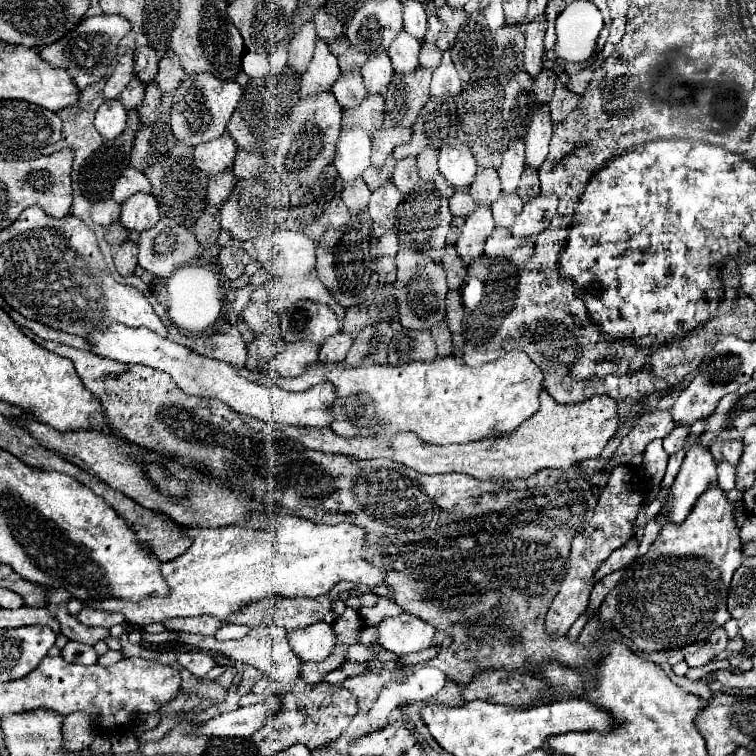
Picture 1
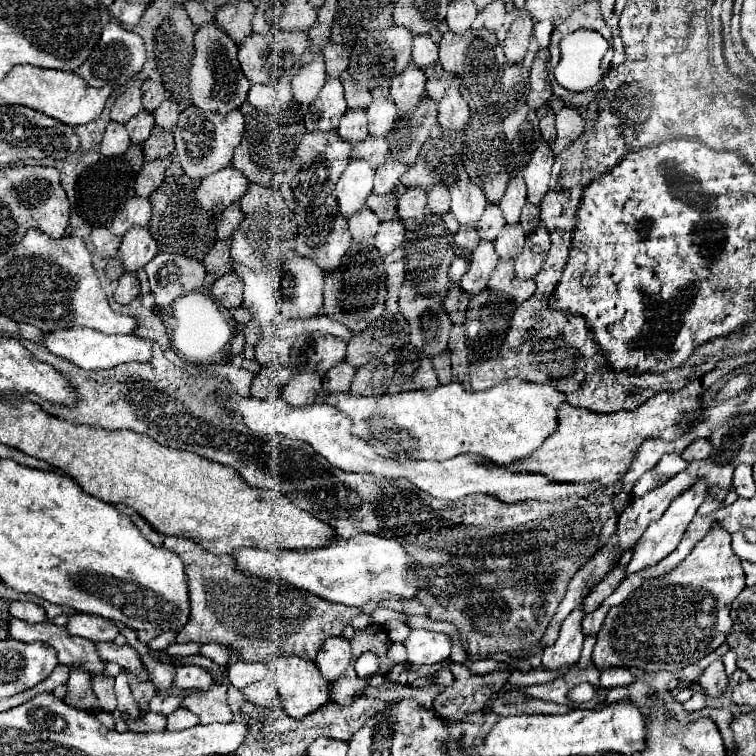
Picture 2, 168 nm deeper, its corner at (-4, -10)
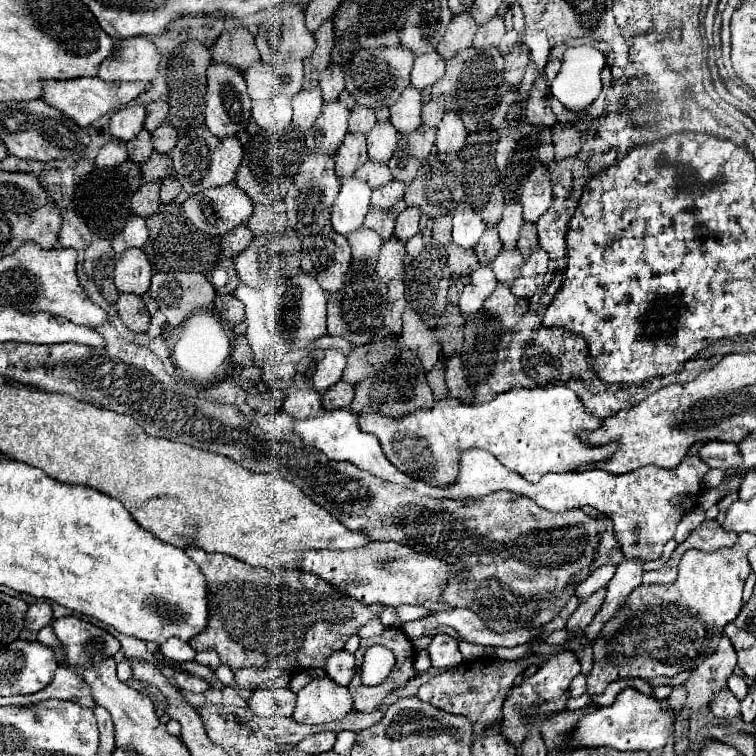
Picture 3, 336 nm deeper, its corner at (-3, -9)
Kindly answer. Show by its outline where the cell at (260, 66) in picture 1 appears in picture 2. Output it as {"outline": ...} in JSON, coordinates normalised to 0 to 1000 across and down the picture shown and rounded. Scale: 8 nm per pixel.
{"outline":[[[333,112],[331,123],[328,123],[328,134],[339,142],[347,144],[352,139],[352,134],[362,131],[362,115],[349,115],[349,112]]]}

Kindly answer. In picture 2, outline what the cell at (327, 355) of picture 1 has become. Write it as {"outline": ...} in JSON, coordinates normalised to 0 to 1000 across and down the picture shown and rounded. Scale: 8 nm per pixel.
{"outline":[[[452,478],[431,493],[426,515],[431,520],[460,520],[463,509],[466,509],[466,501],[468,501],[468,493],[471,493],[471,488],[463,480]]]}

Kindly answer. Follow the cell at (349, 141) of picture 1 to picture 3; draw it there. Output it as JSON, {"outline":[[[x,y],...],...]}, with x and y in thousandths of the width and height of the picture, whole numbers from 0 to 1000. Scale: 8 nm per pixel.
{"outline":[[[472,233],[459,235],[451,243],[451,251],[438,278],[440,302],[448,310],[462,310],[475,299],[480,299],[480,288],[488,278],[488,262],[491,262],[491,249],[483,238]]]}

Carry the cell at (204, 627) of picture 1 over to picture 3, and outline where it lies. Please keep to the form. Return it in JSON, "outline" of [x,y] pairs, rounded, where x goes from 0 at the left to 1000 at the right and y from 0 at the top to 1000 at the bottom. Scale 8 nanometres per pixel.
{"outline":[[[245,722],[245,730],[266,751],[276,775],[276,823],[266,839],[250,847],[250,854],[258,860],[284,857],[290,862],[290,870],[308,886],[319,881],[364,881],[380,889],[427,884],[430,870],[438,862],[451,860],[464,839],[472,839],[480,825],[485,825],[491,817],[499,817],[507,807],[504,799],[483,802],[470,791],[451,786],[443,775],[433,775],[430,767],[409,757],[388,751],[358,757],[353,751],[340,751],[298,733],[276,733],[261,722]]]}

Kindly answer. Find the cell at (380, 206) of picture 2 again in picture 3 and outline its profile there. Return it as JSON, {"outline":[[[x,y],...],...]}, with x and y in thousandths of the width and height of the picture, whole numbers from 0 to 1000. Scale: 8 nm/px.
{"outline":[[[491,275],[483,286],[483,299],[499,304],[507,317],[517,315],[520,312],[520,299],[522,299],[522,283],[517,283],[517,278]]]}

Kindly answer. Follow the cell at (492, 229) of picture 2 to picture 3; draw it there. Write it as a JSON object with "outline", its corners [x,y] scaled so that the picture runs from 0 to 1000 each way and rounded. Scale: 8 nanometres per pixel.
{"outline":[[[644,302],[634,317],[634,323],[628,325],[628,336],[634,341],[636,349],[647,349],[663,331],[663,317],[660,317],[660,307],[657,302]]]}

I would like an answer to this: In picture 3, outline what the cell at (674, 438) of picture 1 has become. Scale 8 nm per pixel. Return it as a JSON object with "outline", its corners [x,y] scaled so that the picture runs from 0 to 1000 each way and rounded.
{"outline":[[[933,585],[922,603],[938,616],[951,622],[975,622],[980,608],[975,606],[975,587],[967,585]]]}

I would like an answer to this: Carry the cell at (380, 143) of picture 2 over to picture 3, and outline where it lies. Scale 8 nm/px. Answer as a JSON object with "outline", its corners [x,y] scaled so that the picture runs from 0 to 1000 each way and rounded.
{"outline":[[[485,212],[480,220],[475,220],[472,228],[470,228],[470,233],[478,235],[478,238],[483,238],[491,249],[499,249],[499,246],[512,243],[515,238],[520,238],[517,225],[515,225],[512,217],[499,217],[499,214],[493,217],[491,212]]]}

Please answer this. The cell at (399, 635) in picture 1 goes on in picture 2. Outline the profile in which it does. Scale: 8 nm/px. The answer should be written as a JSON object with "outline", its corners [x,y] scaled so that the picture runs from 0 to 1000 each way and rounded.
{"outline":[[[545,832],[545,837],[540,840],[534,851],[540,861],[540,874],[545,880],[574,880],[574,877],[587,877],[595,872],[598,848],[587,837]]]}

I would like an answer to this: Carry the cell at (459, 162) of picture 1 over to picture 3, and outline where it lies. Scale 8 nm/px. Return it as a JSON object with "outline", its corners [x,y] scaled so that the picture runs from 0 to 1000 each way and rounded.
{"outline":[[[607,267],[607,272],[599,272],[599,320],[610,328],[626,328],[642,302],[642,294],[631,275],[620,272],[620,267]]]}

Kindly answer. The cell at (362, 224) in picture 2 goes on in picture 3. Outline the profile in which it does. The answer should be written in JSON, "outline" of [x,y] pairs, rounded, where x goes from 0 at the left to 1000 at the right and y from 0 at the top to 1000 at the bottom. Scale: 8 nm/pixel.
{"outline":[[[475,302],[459,312],[459,320],[464,325],[464,336],[472,344],[491,344],[501,336],[504,312],[491,302]]]}

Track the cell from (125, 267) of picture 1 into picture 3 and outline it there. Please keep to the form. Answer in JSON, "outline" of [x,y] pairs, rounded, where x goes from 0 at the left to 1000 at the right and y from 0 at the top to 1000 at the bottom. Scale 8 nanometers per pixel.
{"outline":[[[163,386],[163,389],[157,389],[152,407],[155,407],[157,421],[165,426],[168,434],[173,434],[179,439],[192,439],[197,434],[197,413],[194,413],[187,392]]]}

